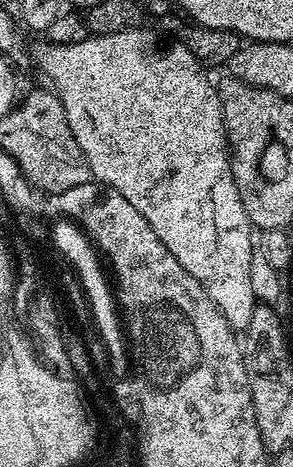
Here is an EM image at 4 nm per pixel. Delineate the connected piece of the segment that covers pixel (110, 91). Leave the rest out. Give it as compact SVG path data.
M128 28L112 34L97 34L88 36L80 43L64 46L42 40L35 47L30 47L29 54L33 62L35 58L36 64L47 73L48 80L52 82L50 85L53 87L54 94L58 96L60 104L65 108L65 120L89 164L92 179L121 192L121 196L125 196L125 200L129 200L129 204L133 204L133 208L137 208L137 212L141 212L141 216L149 220L149 228L153 228L153 232L157 232L157 240L161 240L161 244L165 244L165 248L173 252L177 264L181 264L181 268L185 268L185 272L189 272L189 276L193 276L193 280L197 280L201 288L205 288L209 300L217 304L221 316L225 316L228 324L237 332L243 332L252 320L257 305L250 276L250 257L253 256L254 250L250 243L250 236L253 227L241 204L239 189L231 171L231 155L227 145L227 129L223 123L219 92L216 83L214 81L211 83L207 79L208 71L203 63L196 60L185 43L172 40L151 28Z

